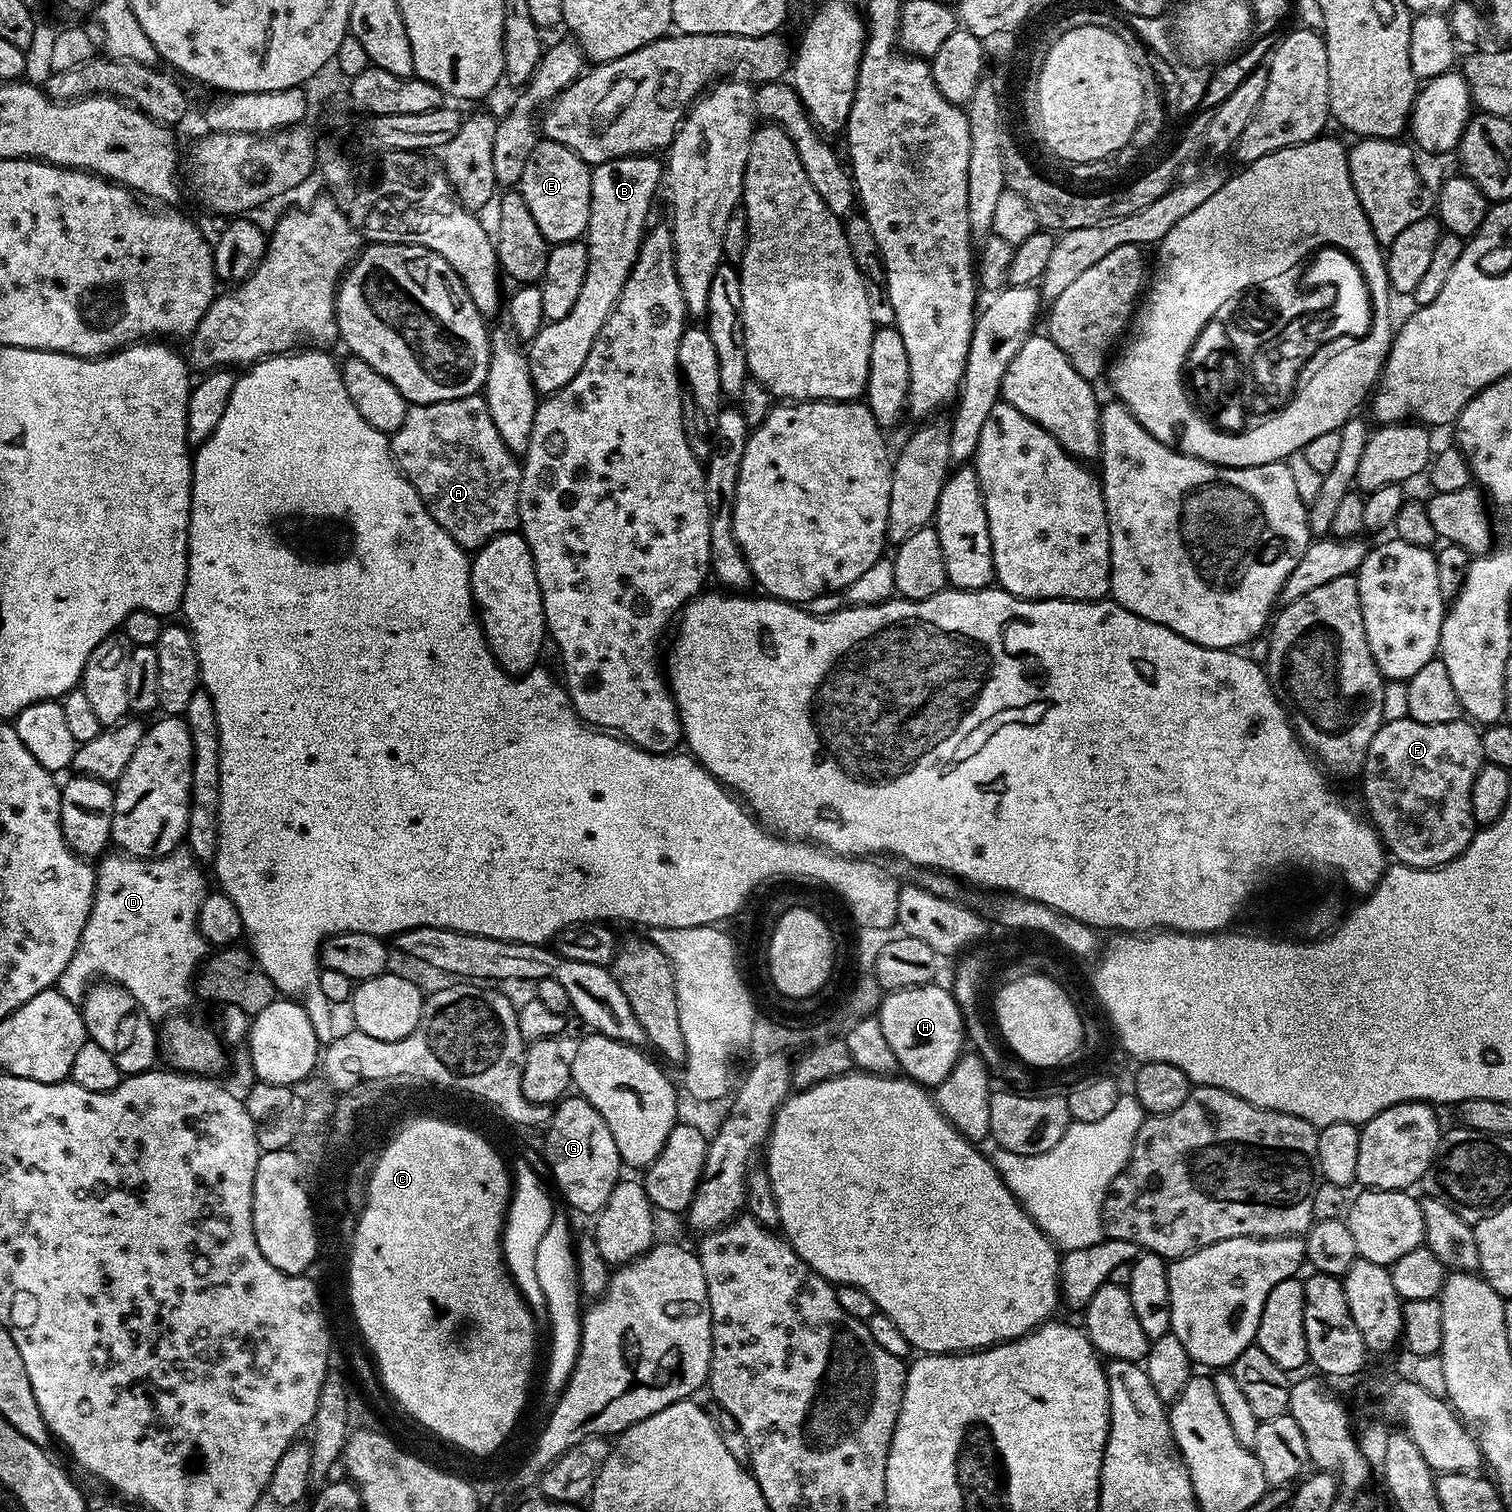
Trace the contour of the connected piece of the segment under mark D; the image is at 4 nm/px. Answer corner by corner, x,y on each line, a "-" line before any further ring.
177,850
154,860
141,860
127,854
115,855
105,855
95,865
96,889
90,918
86,918
74,958
70,958
66,970
62,970
58,990
73,1002
83,1001
90,981
96,978
91,976
105,972
111,983
121,984
142,1008
148,1004
148,1000
144,1000
148,992
186,992
193,987
194,977
206,956
205,938
196,927
196,915
206,895
204,872
196,857
187,850

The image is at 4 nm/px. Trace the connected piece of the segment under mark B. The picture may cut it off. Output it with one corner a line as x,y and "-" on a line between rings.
652,154
623,156
592,168
590,222
586,233
588,265
578,302
574,302
566,318
547,321
526,348
530,378
537,393
551,394
562,390
562,386
582,370
590,346
594,346
606,318
618,302
622,286
626,286
626,278
640,253
640,242
649,223
652,195
662,184
662,164
656,159

